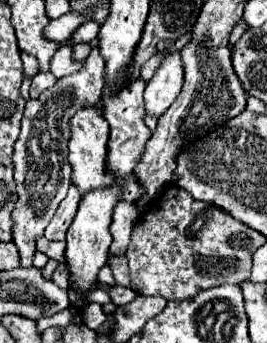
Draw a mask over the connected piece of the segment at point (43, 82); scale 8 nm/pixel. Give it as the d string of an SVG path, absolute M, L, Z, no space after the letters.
M48 71L48 73L38 73L34 79L32 79L32 83L30 83L30 97L34 99L34 97L38 97L38 93L42 93L42 89L48 89L50 85L54 85L54 81L56 81L56 77Z

